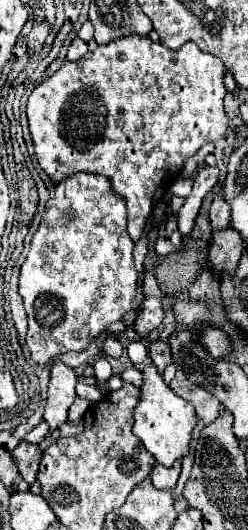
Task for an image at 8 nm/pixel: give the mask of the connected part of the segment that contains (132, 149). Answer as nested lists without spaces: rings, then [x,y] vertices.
[[[125,36],[125,38],[117,38],[105,46],[99,46],[95,52],[87,52],[85,58],[77,60],[77,62],[65,62],[51,78],[47,78],[43,84],[39,84],[29,100],[27,100],[27,120],[29,120],[29,130],[31,130],[31,138],[35,144],[35,156],[39,166],[47,172],[47,176],[59,184],[61,180],[69,178],[75,172],[89,172],[89,174],[101,174],[105,178],[109,178],[113,190],[125,198],[127,204],[127,234],[133,238],[133,242],[139,242],[141,236],[145,234],[145,224],[147,218],[151,216],[153,206],[161,200],[161,196],[171,188],[171,184],[181,176],[183,164],[187,158],[191,158],[205,142],[209,140],[221,140],[223,134],[229,128],[229,120],[227,114],[223,110],[223,98],[227,94],[225,86],[223,86],[223,76],[225,76],[225,64],[219,58],[213,58],[207,52],[201,52],[197,44],[187,42],[183,48],[179,50],[169,50],[159,42],[149,40],[147,36]]]

